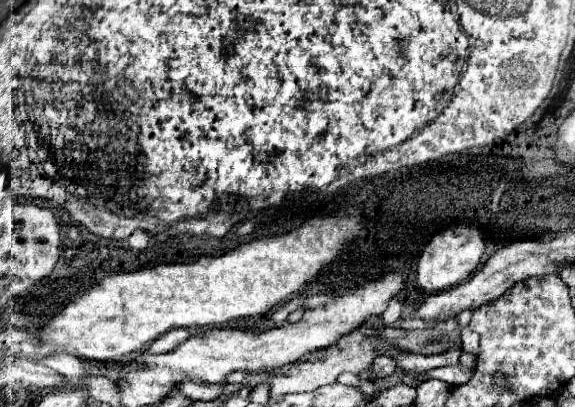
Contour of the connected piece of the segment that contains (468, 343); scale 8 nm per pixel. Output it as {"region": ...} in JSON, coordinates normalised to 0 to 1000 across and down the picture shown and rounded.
{"region":[[[807,806],[807,811],[803,811],[803,860],[807,860],[807,865],[831,870],[831,860],[835,860],[831,840],[835,840],[835,830],[831,830],[828,816],[821,816],[817,806]]]}

